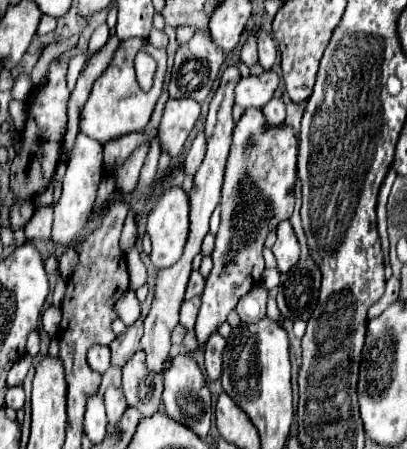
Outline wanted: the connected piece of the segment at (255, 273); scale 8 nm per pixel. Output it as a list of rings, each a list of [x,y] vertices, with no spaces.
[[[248,109],[234,127],[220,201],[222,221],[212,251],[214,267],[206,277],[202,305],[196,321],[196,339],[200,349],[206,345],[208,337],[226,321],[238,299],[262,279],[266,269],[262,259],[264,239],[270,231],[276,231],[282,219],[290,219],[294,211],[296,151],[298,139],[294,129],[290,125],[270,127],[260,109]]]

